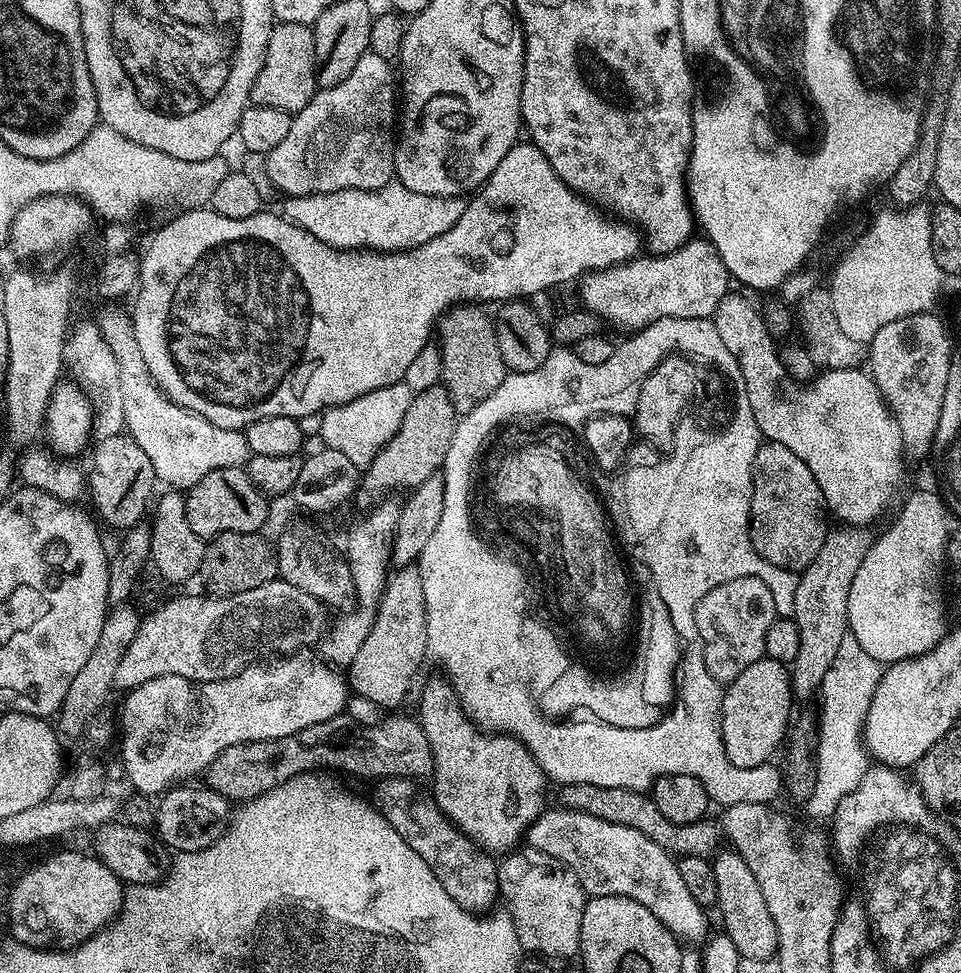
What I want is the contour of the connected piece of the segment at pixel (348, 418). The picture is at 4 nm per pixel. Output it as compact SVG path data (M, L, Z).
M391 384L368 394L356 396L345 404L333 404L324 409L320 420L320 436L325 445L334 450L342 450L346 458L353 462L367 462L376 455L376 451L388 441L402 422L402 414L410 406L414 393L403 384Z

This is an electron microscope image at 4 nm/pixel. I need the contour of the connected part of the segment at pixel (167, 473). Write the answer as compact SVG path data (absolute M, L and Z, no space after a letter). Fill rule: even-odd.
M132 384L132 400L128 400L128 415L122 418L123 423L128 426L126 428L127 435L131 436L133 442L139 446L142 450L142 454L146 454L146 458L150 458L150 466L152 467L152 476L155 479L160 479L162 483L169 484L169 489L187 490L197 484L202 478L206 478L206 474L210 474L214 470L222 470L223 468L235 468L243 465L247 461L250 453L248 451L248 443L244 438L243 431L235 430L233 428L223 428L222 426L214 426L206 418L202 418L197 412L189 412L187 408L184 408L181 404L175 404L172 400L169 400L159 388L153 384Z

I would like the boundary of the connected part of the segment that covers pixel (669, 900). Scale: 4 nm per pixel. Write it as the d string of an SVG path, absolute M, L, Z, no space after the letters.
M562 806L556 809L545 809L534 821L526 833L527 845L538 849L560 861L570 869L579 880L585 895L594 896L622 896L632 901L641 902L673 936L683 941L703 943L709 935L707 911L698 906L691 897L687 885L683 884L682 874L678 871L678 862L671 853L658 846L649 836L633 827L618 826L616 823L606 822L605 819L594 817L582 811L570 811Z

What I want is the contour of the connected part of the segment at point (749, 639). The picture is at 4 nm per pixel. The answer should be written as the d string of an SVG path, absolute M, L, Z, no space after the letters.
M747 576L714 586L696 607L696 625L704 643L704 664L721 685L732 683L746 666L765 659L766 630L778 619L774 594L757 576Z

